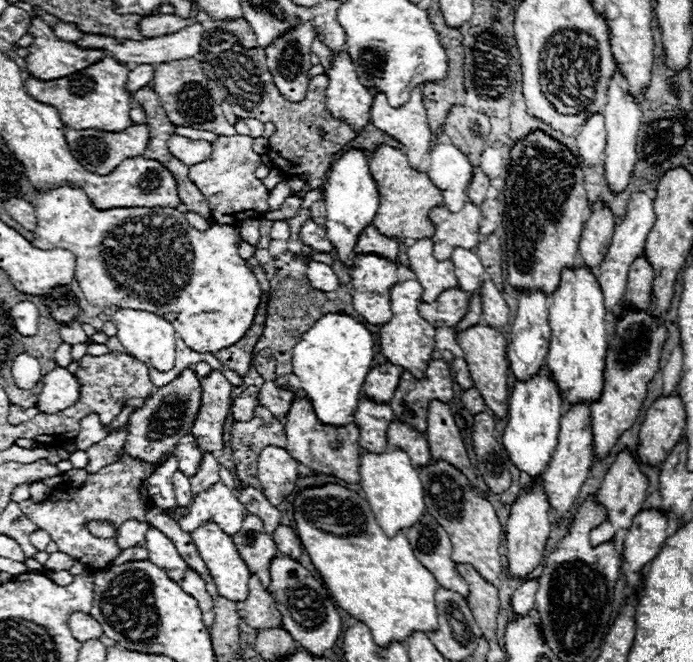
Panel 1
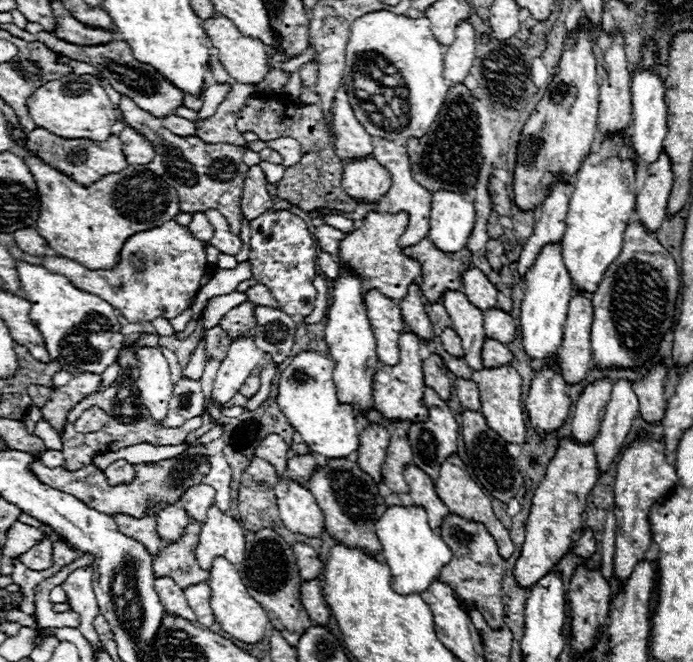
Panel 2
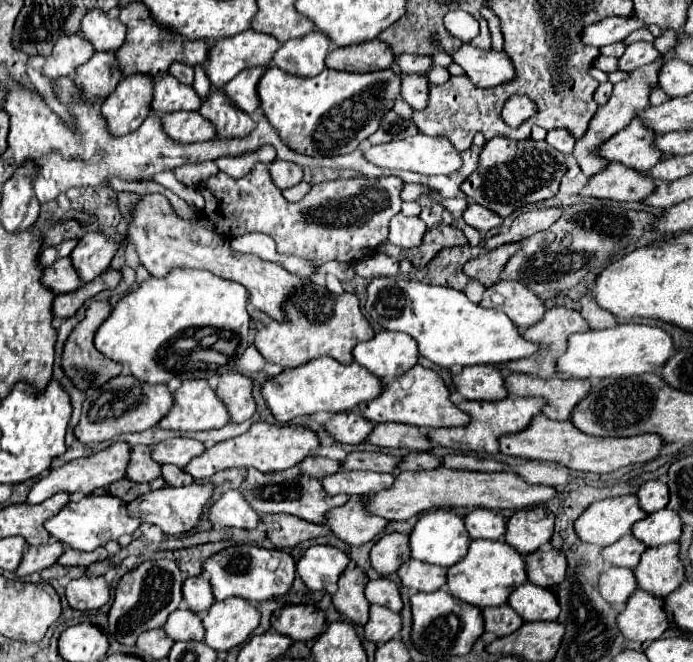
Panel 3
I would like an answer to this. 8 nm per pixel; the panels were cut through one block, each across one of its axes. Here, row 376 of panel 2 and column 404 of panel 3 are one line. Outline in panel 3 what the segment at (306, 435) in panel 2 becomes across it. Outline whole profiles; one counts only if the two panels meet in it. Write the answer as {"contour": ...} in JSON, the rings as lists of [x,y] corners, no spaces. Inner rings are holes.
{"contour":[[[382,276],[370,280],[366,294],[364,312],[368,318],[384,330],[410,334],[418,342],[420,356],[438,366],[502,364],[536,352],[536,344],[524,340],[508,316],[498,310],[486,310],[472,304],[460,290]]]}

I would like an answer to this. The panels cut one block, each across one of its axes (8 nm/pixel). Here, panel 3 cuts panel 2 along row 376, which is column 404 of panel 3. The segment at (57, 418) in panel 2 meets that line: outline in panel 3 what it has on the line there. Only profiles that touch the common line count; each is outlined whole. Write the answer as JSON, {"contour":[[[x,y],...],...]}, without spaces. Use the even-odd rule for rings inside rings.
{"contour":[[[402,74],[400,96],[414,110],[422,110],[428,104],[428,80],[422,74]]]}

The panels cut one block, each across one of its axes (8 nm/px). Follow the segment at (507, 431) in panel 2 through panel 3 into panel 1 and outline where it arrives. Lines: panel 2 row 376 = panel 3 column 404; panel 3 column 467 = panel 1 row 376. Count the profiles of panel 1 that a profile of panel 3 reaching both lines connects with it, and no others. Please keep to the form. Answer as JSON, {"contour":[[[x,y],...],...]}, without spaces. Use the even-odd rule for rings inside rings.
{"contour":[[[476,324],[458,336],[458,344],[464,350],[464,360],[468,364],[474,386],[484,398],[484,404],[494,412],[496,418],[504,420],[508,416],[508,354],[504,336],[492,326]]]}

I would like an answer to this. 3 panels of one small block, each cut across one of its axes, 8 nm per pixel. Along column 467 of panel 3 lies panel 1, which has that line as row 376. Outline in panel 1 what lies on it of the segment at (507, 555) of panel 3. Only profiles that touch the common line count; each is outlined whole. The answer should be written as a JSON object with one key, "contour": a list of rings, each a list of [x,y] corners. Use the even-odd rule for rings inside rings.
{"contour":[[[588,266],[564,268],[560,284],[550,298],[550,352],[546,366],[554,372],[562,396],[574,402],[594,402],[602,394],[604,384],[604,356],[608,348],[606,306],[598,278]]]}

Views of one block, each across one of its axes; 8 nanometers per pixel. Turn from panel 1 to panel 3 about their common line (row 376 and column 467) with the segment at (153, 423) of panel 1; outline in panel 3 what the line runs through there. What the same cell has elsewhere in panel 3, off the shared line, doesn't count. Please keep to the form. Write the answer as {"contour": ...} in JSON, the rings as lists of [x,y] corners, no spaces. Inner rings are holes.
{"contour":[[[492,138],[480,152],[478,168],[462,182],[460,190],[466,194],[466,198],[506,218],[526,204],[536,204],[552,198],[558,192],[558,184],[564,172],[564,154],[560,154],[546,142],[536,142],[530,138],[524,142],[516,142],[510,138]]]}

